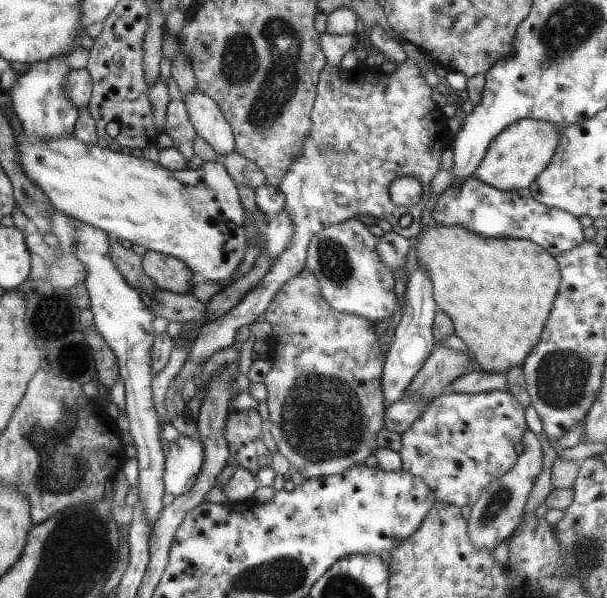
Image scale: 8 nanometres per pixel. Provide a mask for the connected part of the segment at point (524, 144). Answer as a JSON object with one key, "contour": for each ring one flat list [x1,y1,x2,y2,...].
{"contour":[[533,118,514,121,489,144,472,176,500,190,528,188,552,161,562,130,553,122]]}

